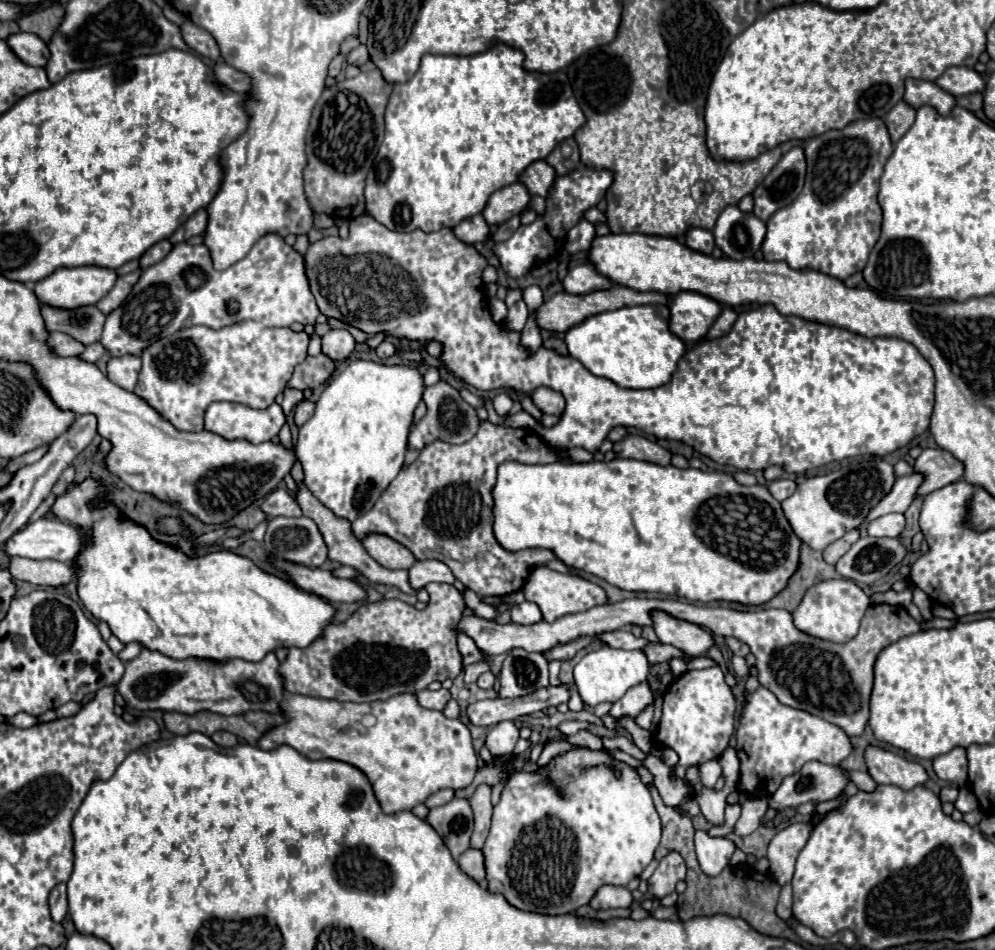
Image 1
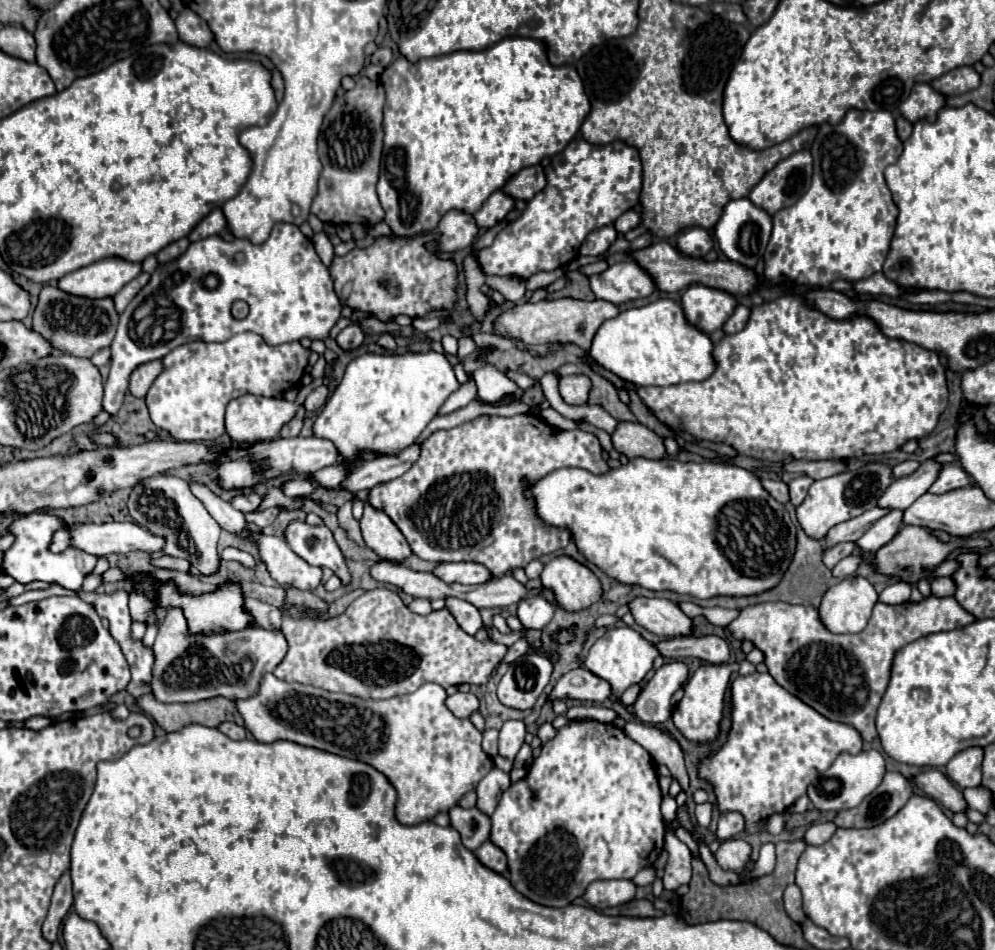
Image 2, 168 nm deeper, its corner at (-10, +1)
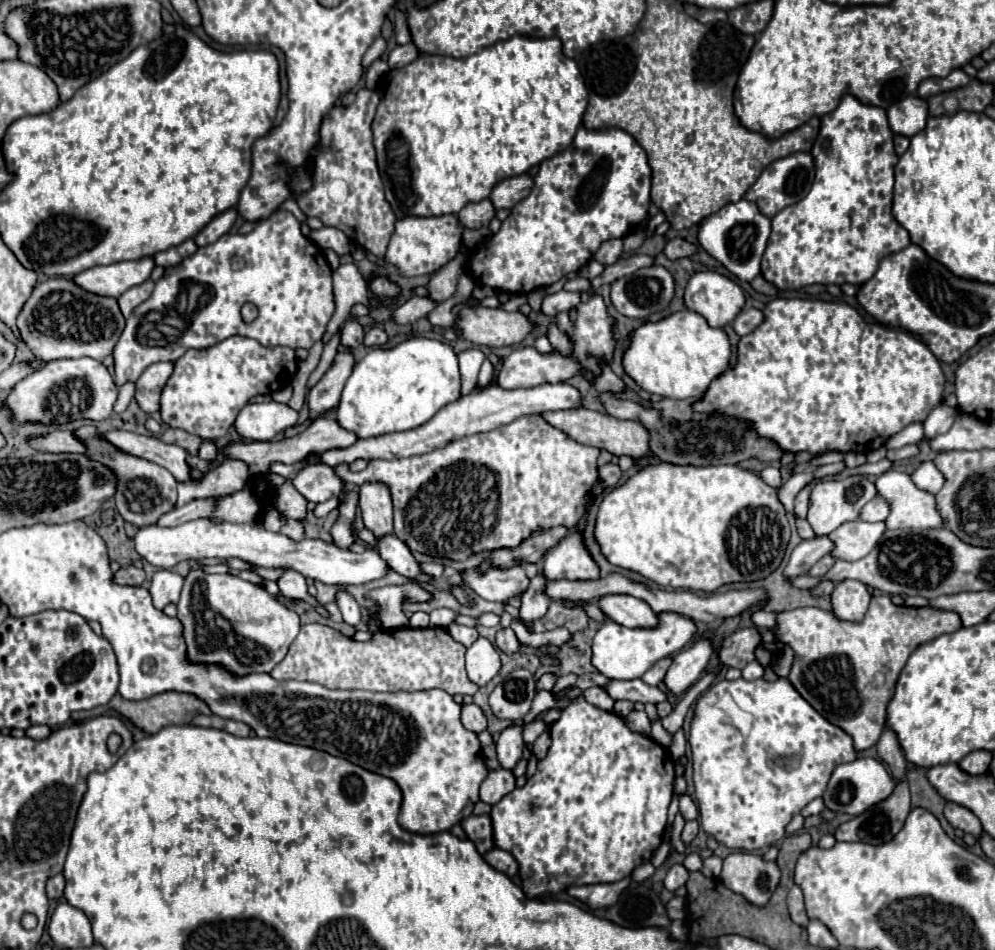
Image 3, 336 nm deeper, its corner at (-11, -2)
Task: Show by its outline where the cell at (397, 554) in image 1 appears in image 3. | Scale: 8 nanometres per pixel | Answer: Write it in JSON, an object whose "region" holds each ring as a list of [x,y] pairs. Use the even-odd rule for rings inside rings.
{"region":[[[381,483],[361,485],[359,507],[365,527],[375,535],[377,541],[393,533],[393,505],[387,487]]]}

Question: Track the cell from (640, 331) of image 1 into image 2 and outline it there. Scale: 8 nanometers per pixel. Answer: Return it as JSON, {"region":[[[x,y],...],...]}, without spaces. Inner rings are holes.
{"region":[[[662,298],[662,300],[656,300],[642,308],[628,308],[624,312],[620,312],[616,318],[606,320],[598,328],[598,332],[592,340],[590,354],[602,368],[614,372],[618,378],[628,380],[636,386],[672,386],[672,384],[684,384],[684,382],[702,382],[702,380],[710,378],[716,368],[712,348],[714,348],[714,344],[712,344],[710,336],[706,332],[694,328],[686,320],[682,306],[670,298]]]}

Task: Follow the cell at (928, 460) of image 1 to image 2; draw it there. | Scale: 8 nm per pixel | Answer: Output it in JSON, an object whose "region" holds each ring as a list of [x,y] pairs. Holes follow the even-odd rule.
{"region":[[[932,458],[924,460],[922,466],[904,478],[896,478],[890,488],[886,488],[886,492],[878,498],[876,506],[878,508],[888,508],[888,510],[906,510],[920,494],[928,492],[930,484],[938,478],[940,472],[938,462],[934,462]]]}

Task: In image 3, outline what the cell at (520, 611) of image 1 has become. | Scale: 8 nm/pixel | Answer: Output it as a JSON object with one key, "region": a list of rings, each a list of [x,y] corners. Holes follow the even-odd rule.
{"region":[[[539,573],[535,579],[531,579],[527,591],[521,595],[521,607],[519,607],[519,615],[525,623],[533,623],[537,619],[541,619],[547,609],[549,609],[549,599],[543,595],[543,575]]]}

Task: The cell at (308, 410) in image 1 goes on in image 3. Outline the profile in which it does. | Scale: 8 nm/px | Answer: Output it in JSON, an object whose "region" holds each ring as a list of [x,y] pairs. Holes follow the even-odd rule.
{"region":[[[337,353],[329,371],[321,377],[321,381],[309,391],[307,403],[311,409],[311,417],[319,417],[321,413],[337,407],[343,385],[351,375],[355,359],[351,353]]]}

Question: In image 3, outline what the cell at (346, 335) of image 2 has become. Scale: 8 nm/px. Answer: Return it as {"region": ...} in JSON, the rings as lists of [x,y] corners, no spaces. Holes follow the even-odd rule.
{"region":[[[349,319],[341,329],[341,345],[349,347],[349,349],[355,349],[363,343],[363,335],[365,335],[363,327],[355,319]]]}

